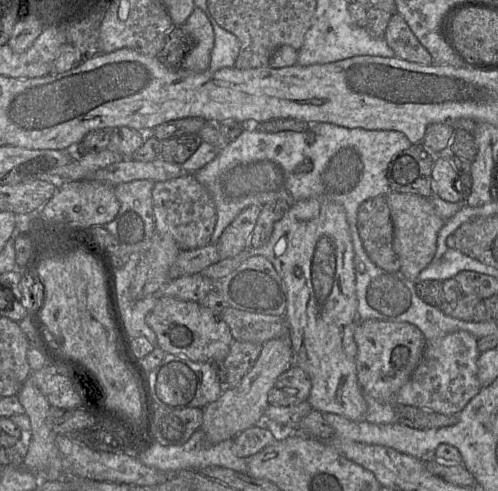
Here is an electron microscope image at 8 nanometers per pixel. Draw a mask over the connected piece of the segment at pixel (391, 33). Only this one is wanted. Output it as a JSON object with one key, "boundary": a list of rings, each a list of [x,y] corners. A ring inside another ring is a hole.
{"boundary":[[[399,13],[392,14],[384,38],[395,57],[425,66],[433,64],[431,54]]]}

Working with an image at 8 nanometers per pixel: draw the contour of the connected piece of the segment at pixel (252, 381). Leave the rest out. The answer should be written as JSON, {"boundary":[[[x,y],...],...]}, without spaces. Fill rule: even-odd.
{"boundary":[[[290,335],[268,340],[262,345],[258,359],[234,388],[225,388],[220,397],[203,409],[201,429],[211,445],[234,439],[242,431],[256,426],[269,406],[268,393],[278,377],[294,365],[294,352]]]}

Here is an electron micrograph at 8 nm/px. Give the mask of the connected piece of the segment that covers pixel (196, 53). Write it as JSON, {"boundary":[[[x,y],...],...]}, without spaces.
{"boundary":[[[197,7],[183,26],[191,38],[191,50],[186,55],[182,68],[192,72],[203,72],[209,68],[214,46],[214,31],[205,14]]]}

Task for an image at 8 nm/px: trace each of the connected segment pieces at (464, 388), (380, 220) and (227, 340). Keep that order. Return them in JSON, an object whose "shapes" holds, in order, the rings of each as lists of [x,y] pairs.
{"shapes":[[[[466,331],[426,340],[422,359],[396,395],[396,405],[418,407],[442,415],[459,414],[482,388],[478,380],[477,339]]],[[[386,196],[368,199],[359,206],[357,229],[371,261],[386,272],[398,272],[400,262],[393,250],[393,223]]],[[[168,296],[159,297],[145,321],[156,334],[157,347],[166,354],[185,356],[194,362],[224,361],[234,341],[221,313],[216,313],[199,302],[183,301]]]]}

